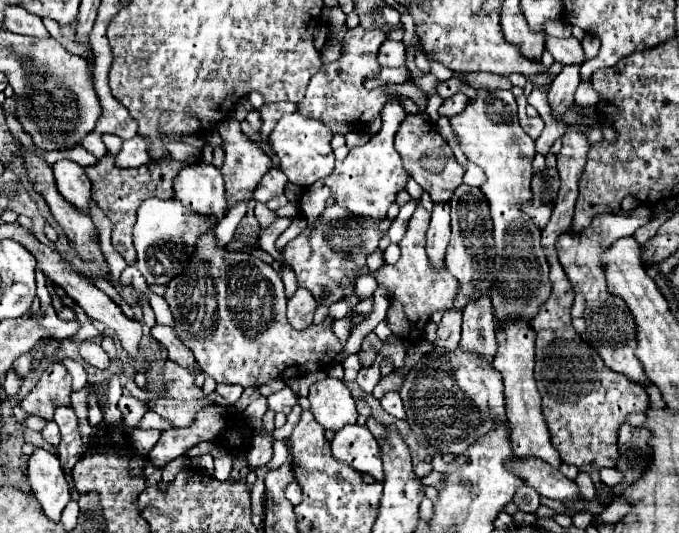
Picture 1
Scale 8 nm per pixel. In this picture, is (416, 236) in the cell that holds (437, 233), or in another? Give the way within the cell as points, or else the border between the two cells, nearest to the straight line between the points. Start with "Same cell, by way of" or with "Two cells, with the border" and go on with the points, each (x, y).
Two cells, with the border (431, 213), (430, 224), (426, 233), (427, 243), (425, 244), (425, 250), (428, 254), (430, 265), (435, 270), (443, 269), (445, 266)

